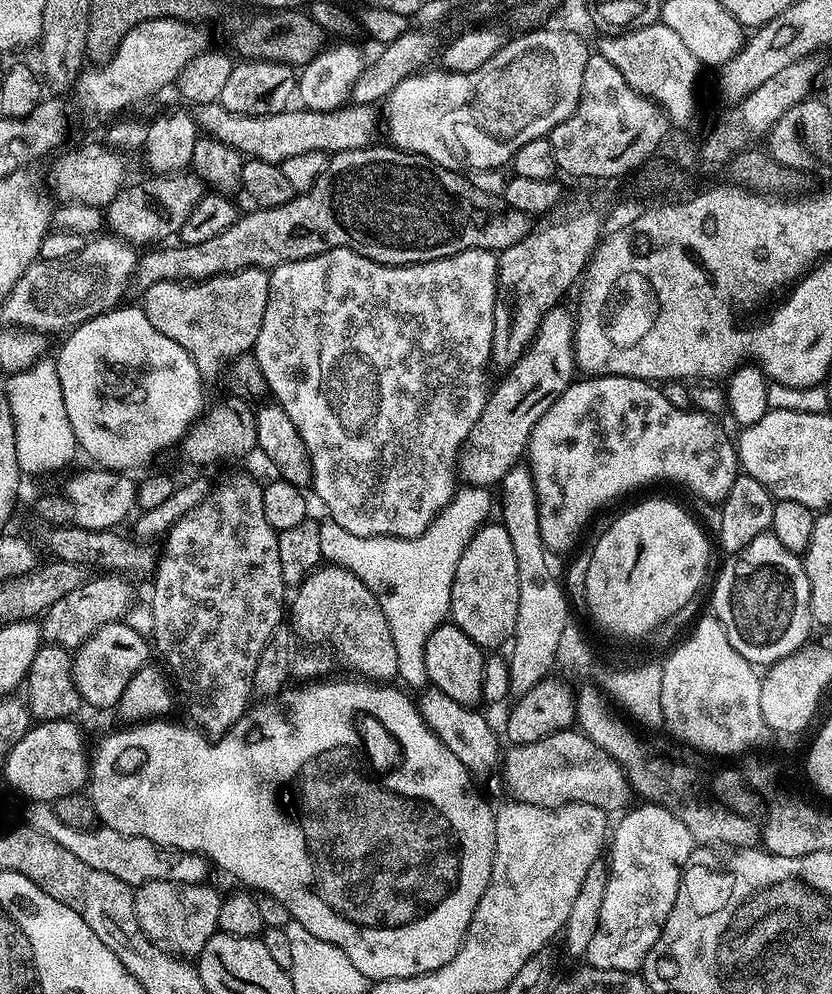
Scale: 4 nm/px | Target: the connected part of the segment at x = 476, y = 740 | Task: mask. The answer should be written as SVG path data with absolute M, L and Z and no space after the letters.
M434 687L419 693L418 707L420 717L426 722L428 729L439 738L446 750L450 750L450 754L454 754L454 758L458 758L458 762L462 762L469 773L488 772L499 762L500 740L496 737L491 722L482 713L476 712L480 710L454 702L454 698L446 698L446 694Z

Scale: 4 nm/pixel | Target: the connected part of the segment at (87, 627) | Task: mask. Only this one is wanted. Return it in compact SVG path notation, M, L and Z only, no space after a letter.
M100 574L100 577L89 579L87 584L78 586L66 594L66 598L58 598L54 606L46 609L46 619L42 624L42 636L45 641L60 644L69 650L82 647L102 626L123 621L124 616L132 608L132 599L136 592L132 589L131 579L120 574Z

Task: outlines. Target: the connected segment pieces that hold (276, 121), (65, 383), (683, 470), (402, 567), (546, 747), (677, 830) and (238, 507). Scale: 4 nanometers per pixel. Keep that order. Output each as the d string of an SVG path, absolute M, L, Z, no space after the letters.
M219 102L214 104L202 104L195 109L197 125L205 133L215 134L228 141L229 144L241 152L245 158L254 160L265 160L271 164L282 165L286 158L294 154L306 154L307 152L323 152L325 154L335 154L346 150L358 150L369 147L373 143L372 135L376 132L376 112L375 107L369 106L345 106L337 108L334 112L310 112L307 110L289 110L270 114L269 116L239 116L230 110L226 110Z
M117 306L71 329L63 337L60 353L54 356L58 382L62 384L62 402L66 402L66 418L70 418L79 451L109 470L132 470L128 468L146 463L171 444L179 445L206 408L205 381L190 354L178 342L166 338L166 334L158 334L150 326L143 307L124 307Z
M593 375L584 378L588 380L580 379L573 379L572 385L561 394L558 402L554 402L554 406L550 406L550 410L546 410L546 414L542 414L542 418L538 418L538 422L528 439L526 460L530 465L533 484L537 492L538 525L541 530L542 542L549 553L570 551L575 546L576 539L580 536L580 531L587 526L588 519L603 504L608 504L611 500L616 500L619 496L624 496L627 492L632 492L635 488L640 488L643 484L650 483L651 480L673 480L676 484L685 484L694 495L701 496L704 500L709 500L713 506L719 505L726 498L726 494L730 494L730 486L734 486L737 475L741 471L741 466L740 461L736 459L736 445L733 437L730 438L724 433L723 426L718 422L720 421L719 419L713 418L707 412L693 410L691 407L676 409L666 402L661 389L655 383L647 380L639 380L629 376Z
M465 483L457 487L456 495L433 518L428 529L421 536L410 540L402 540L397 536L359 536L350 534L350 530L338 526L338 522L330 518L319 521L318 535L323 559L329 564L337 564L339 568L350 570L354 578L362 578L366 590L370 590L370 594L378 598L378 606L382 606L382 614L386 614L386 622L390 622L390 635L394 638L394 650L398 653L398 677L409 684L409 689L424 690L429 687L426 674L426 638L430 638L436 627L449 619L450 590L454 582L454 570L458 570L458 558L462 558L476 531L489 523L491 516L488 515L492 508L494 512L494 492L491 487L483 488L477 484Z
M579 730L555 732L538 742L529 744L512 744L510 750L508 786L512 790L513 801L533 804L539 808L561 808L567 804L585 804L609 814L623 813L633 803L631 800L634 800L634 793L623 767Z
M647 802L640 806L625 811L610 832L606 898L602 898L598 930L594 930L594 938L590 938L586 957L587 963L598 970L635 973L643 969L646 954L650 954L654 942L658 942L662 926L666 918L670 918L674 898L678 898L684 866L694 856L690 830L670 810Z
M240 482L222 487L220 490L212 491L205 497L203 503L195 508L190 514L183 516L176 525L163 537L164 549L159 549L158 559L154 565L154 577L156 581L152 584L152 636L154 648L160 651L160 656L165 660L167 671L174 681L175 687L184 695L188 703L188 712L192 715L191 723L199 728L201 732L212 738L219 738L228 732L238 718L242 718L250 707L254 691L252 683L254 674L258 667L258 658L262 654L263 647L270 640L276 627L282 624L286 616L286 589L282 578L282 562L278 559L278 534L266 522L266 514L262 514L263 487L258 483Z

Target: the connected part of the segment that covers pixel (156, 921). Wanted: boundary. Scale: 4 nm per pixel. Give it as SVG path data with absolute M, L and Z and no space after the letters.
M146 882L135 889L136 917L140 929L147 934L153 944L164 949L165 952L176 958L196 958L210 938L218 931L218 912L220 910L221 893L211 888L211 883L202 884L175 884L174 882Z

